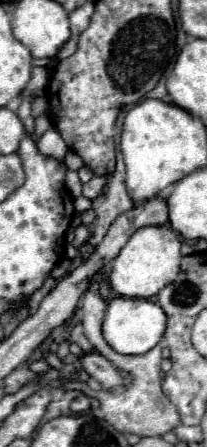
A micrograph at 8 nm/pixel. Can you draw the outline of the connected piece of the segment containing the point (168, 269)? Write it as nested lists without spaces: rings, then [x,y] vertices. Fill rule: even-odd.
[[[146,225],[138,229],[112,261],[110,287],[124,297],[154,297],[160,289],[172,283],[180,271],[180,235],[170,225]]]

